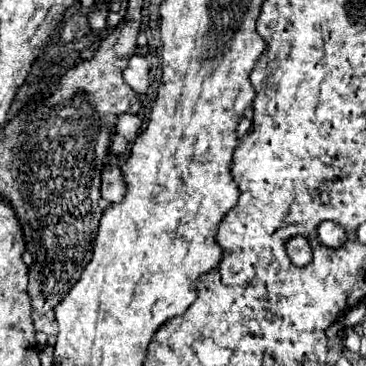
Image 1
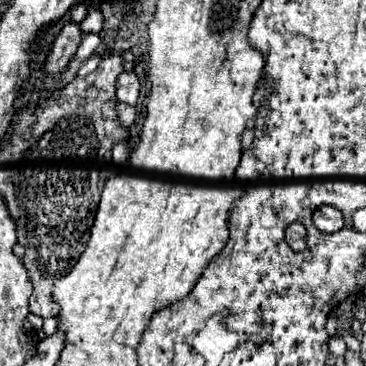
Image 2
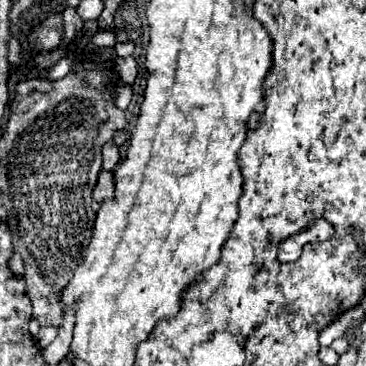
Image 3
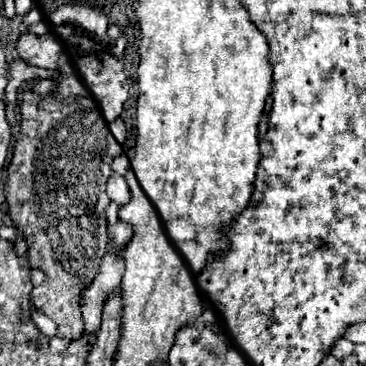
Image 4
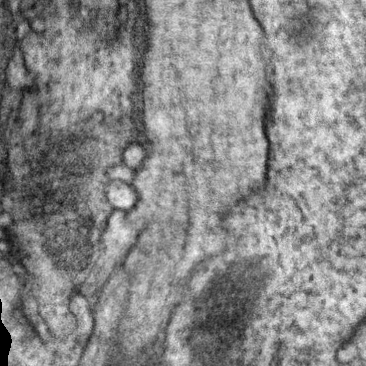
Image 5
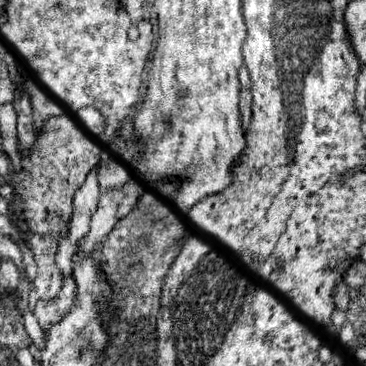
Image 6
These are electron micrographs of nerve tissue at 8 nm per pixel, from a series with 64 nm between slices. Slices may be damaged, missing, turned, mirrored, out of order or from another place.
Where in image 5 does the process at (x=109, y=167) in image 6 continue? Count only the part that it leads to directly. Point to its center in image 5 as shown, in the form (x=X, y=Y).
(x=123, y=196)

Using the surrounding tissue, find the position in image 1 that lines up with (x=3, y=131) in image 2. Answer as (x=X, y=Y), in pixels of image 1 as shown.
(x=1, y=110)

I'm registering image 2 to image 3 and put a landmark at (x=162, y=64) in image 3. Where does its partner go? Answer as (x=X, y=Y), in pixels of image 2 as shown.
(x=161, y=78)

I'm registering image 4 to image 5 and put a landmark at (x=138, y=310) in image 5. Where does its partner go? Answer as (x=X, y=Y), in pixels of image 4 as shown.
(x=145, y=304)

